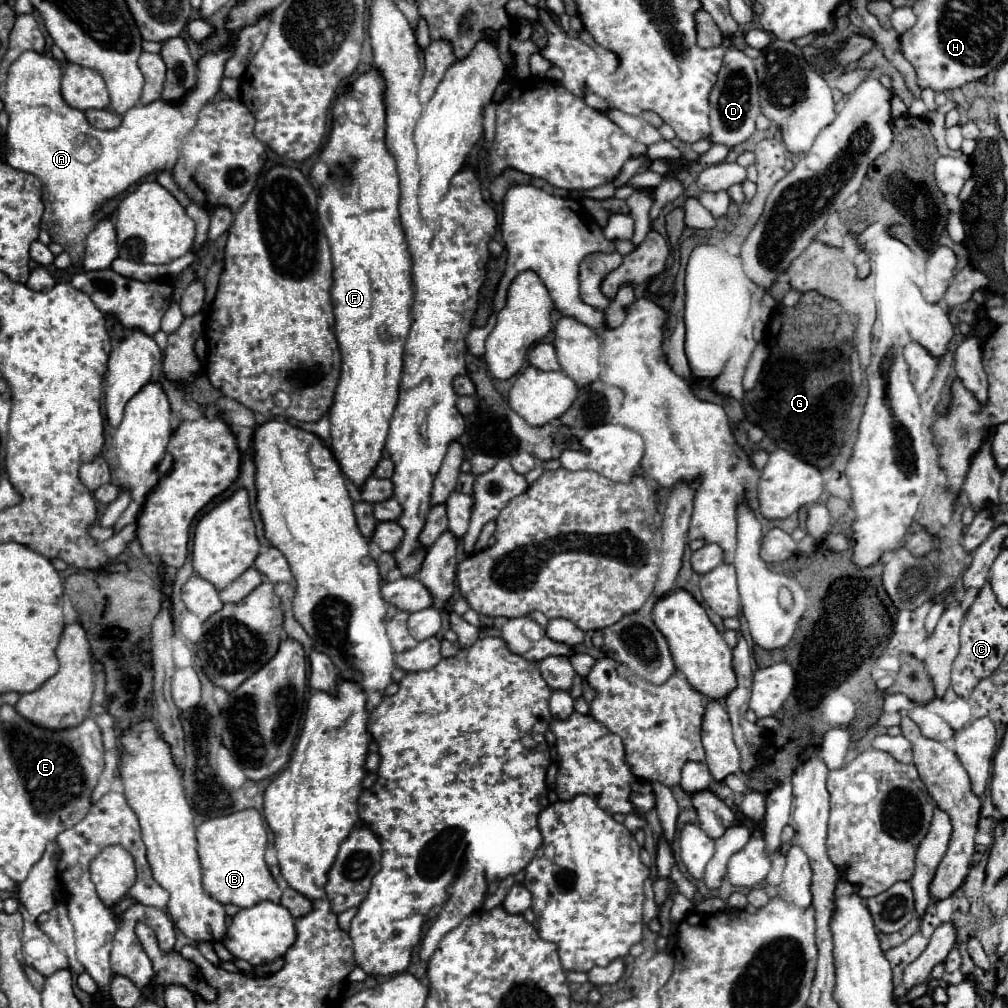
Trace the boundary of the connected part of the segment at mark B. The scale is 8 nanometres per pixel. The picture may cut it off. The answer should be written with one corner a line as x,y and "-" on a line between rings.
249,808
233,812
227,816
211,818
203,824
195,822
193,812
193,824
195,838
197,830
197,852
203,868
203,890
211,898
215,898
221,904
235,904
239,908
251,908
261,900
269,900
275,904
281,900
277,880
271,876
263,858
267,848
267,830
265,820
257,810

